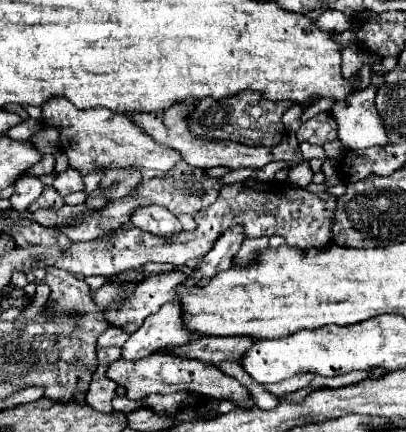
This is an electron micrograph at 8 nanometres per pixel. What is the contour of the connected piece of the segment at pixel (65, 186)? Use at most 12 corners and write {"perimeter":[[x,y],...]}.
{"perimeter":[[72,168],[56,174],[52,186],[60,196],[84,190],[82,176]]}

